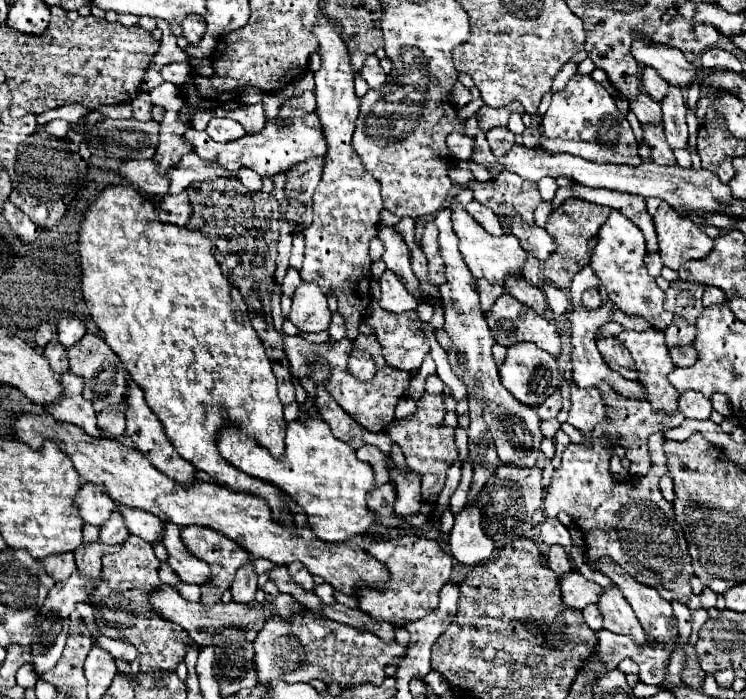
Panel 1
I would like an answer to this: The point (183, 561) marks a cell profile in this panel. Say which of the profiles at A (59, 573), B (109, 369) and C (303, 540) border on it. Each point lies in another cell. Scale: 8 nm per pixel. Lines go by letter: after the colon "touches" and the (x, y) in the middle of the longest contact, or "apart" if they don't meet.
A: apart
B: apart
C: touches (173, 523)

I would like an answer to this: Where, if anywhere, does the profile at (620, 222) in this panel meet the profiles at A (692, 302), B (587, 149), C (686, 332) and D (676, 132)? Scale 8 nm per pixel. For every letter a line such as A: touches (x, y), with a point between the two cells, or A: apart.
A: touches (663, 304)
B: apart
C: touches (670, 323)
D: apart

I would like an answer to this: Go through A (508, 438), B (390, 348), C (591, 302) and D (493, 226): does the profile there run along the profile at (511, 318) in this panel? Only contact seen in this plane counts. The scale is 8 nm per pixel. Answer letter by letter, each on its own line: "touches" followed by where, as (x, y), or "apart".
A: touches (490, 329)
B: apart
C: apart
D: apart

